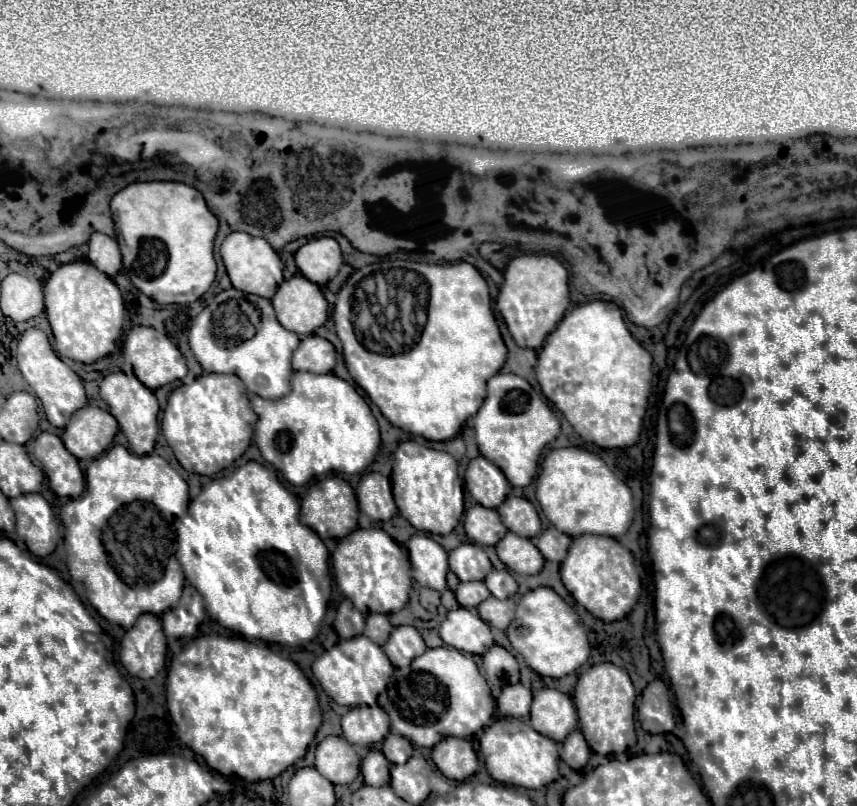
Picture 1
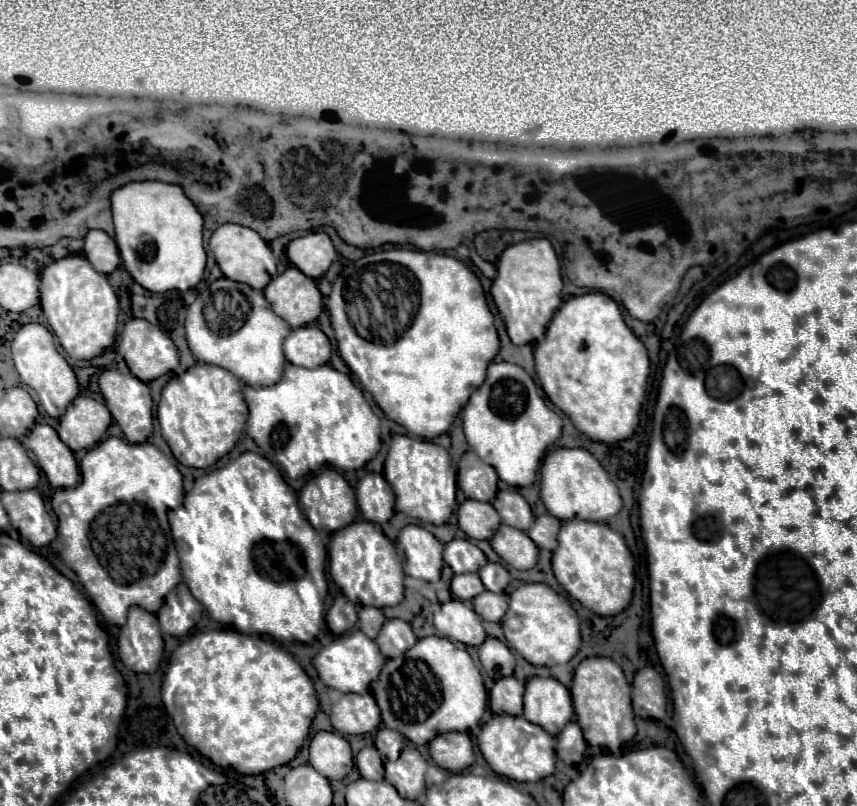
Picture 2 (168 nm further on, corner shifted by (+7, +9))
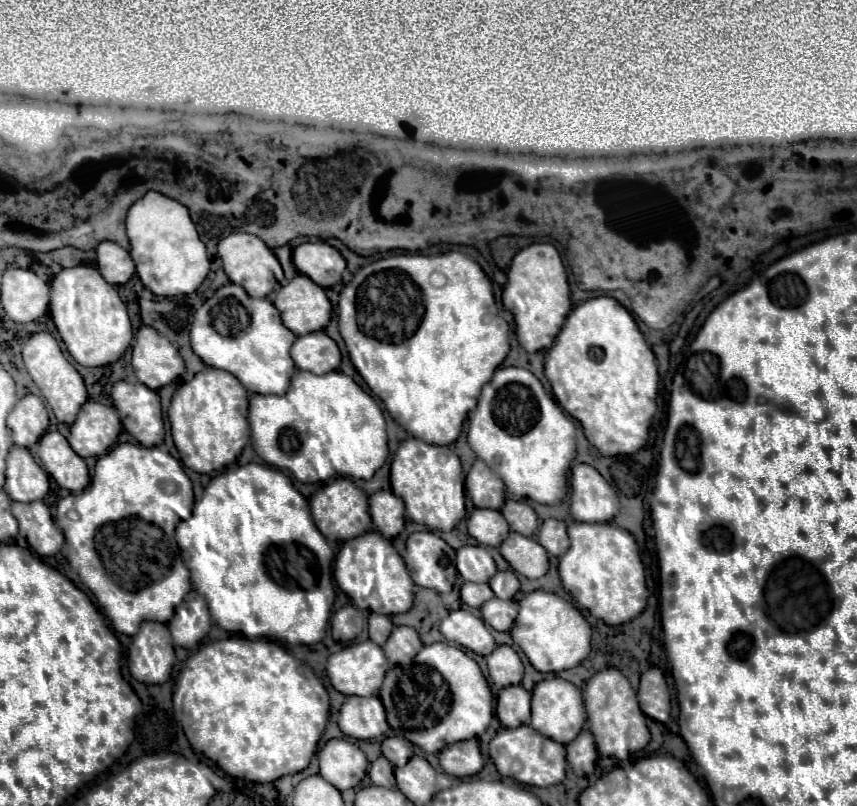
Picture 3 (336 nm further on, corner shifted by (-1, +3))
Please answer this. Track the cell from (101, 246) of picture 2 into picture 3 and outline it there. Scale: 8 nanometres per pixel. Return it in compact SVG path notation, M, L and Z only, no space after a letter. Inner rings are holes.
M101 242L97 246L97 268L109 284L125 284L135 272L129 252L115 242Z

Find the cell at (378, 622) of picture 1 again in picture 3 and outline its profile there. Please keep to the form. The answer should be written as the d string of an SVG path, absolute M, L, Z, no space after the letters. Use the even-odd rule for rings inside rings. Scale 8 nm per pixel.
M371 614L369 616L369 638L375 644L383 646L385 640L389 638L391 630L393 630L393 622L391 622L389 616L381 616L381 614Z

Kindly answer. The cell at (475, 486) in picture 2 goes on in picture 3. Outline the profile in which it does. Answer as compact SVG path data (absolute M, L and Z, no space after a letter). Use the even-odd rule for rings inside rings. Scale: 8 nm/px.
M475 460L471 466L465 488L477 508L499 510L505 504L505 484L483 460Z

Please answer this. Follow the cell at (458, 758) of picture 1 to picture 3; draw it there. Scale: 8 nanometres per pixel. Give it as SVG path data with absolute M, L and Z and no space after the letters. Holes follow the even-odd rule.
M463 740L463 742L451 744L449 748L443 748L439 752L439 764L447 774L459 776L459 778L481 772L483 756L479 752L477 740Z

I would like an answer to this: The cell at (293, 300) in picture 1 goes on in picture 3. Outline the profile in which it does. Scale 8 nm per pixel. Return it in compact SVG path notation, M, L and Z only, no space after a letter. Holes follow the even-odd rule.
M301 274L281 286L271 300L295 336L323 330L331 320L331 302L325 290Z

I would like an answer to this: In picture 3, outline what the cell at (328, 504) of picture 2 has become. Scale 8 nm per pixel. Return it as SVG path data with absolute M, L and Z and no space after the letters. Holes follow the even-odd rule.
M335 478L333 482L325 484L321 490L313 494L309 502L311 502L313 520L327 540L341 540L341 542L351 540L353 536L359 536L361 532L367 532L371 528L369 510L367 510L367 494L359 490L347 478Z

